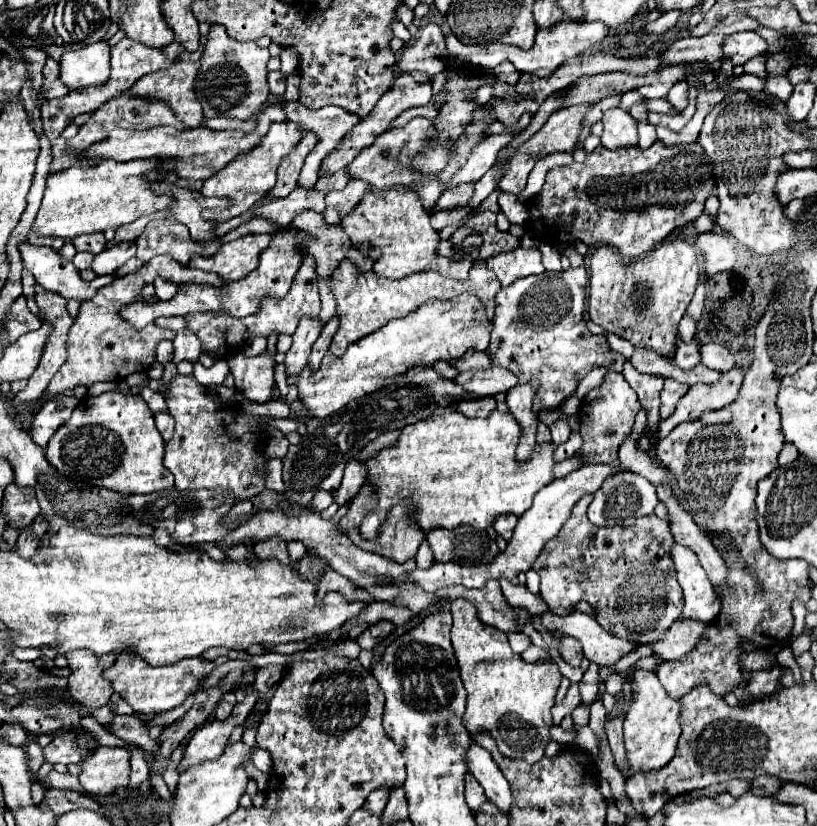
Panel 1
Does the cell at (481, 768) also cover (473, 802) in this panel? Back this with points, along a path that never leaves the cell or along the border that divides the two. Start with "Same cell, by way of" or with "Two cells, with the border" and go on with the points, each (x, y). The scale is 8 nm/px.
Two cells, with the border (468, 772), (471, 772), (475, 776), (475, 779), (477, 779), (477, 781), (481, 784), (481, 787), (484, 789), (485, 795), (487, 796), (487, 800)

